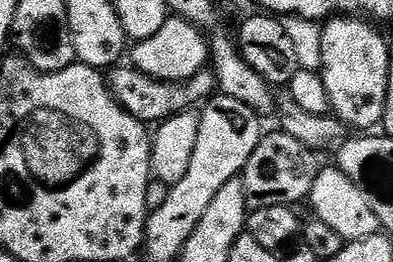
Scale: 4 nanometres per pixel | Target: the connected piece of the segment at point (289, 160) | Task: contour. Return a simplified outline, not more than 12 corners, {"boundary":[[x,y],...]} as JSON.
{"boundary":[[261,134],[242,172],[249,208],[295,208],[318,181],[317,152]]}

